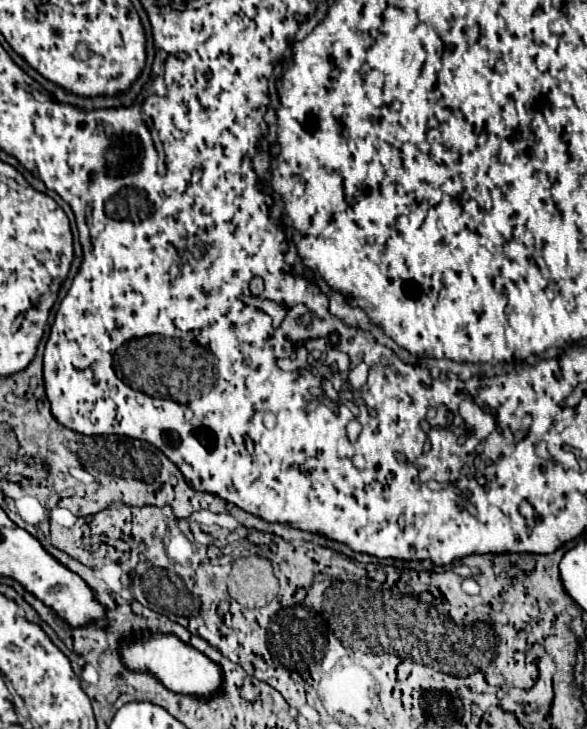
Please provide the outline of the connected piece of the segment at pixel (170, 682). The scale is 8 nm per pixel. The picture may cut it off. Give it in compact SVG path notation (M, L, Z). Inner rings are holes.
M142 630L140 636L132 634L132 636L122 638L118 642L118 654L120 654L120 662L128 670L132 670L132 672L150 672L170 692L196 696L200 700L210 700L214 694L222 694L224 670L220 668L220 664L212 662L206 654L202 654L200 650L188 646L186 642L182 642L174 634Z

